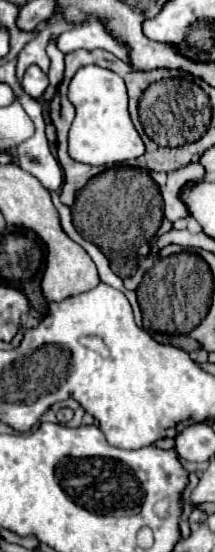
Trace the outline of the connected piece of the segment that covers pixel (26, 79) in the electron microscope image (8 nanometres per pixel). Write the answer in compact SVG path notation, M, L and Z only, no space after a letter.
M31 65L27 67L25 75L23 75L23 81L21 81L21 87L27 95L31 97L39 97L49 85L49 79L47 79L47 73L43 73L37 65Z

